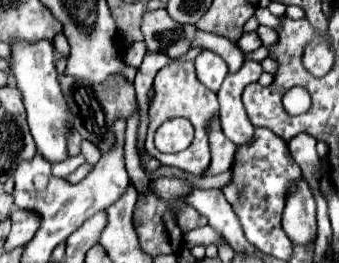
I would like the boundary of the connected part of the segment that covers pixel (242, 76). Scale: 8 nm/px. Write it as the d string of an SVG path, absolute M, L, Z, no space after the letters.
M245 60L243 68L235 74L229 74L225 78L225 82L221 84L221 90L217 92L219 104L221 104L221 128L225 132L225 136L235 144L247 144L253 138L253 124L249 122L243 102L241 102L241 94L243 88L251 82L257 82L261 76L263 68L259 62L255 60Z

